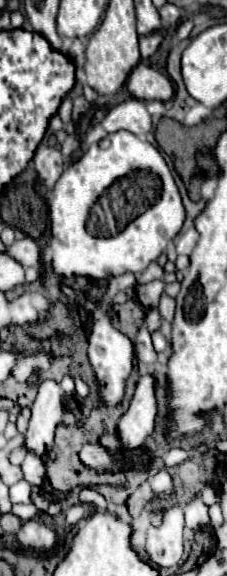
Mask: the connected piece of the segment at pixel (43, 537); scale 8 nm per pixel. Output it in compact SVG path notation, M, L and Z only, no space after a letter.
M35 519L27 521L21 525L19 533L17 533L17 541L23 545L23 547L31 547L31 549L51 549L55 547L57 543L57 535L51 527L43 525L43 523L37 523Z

